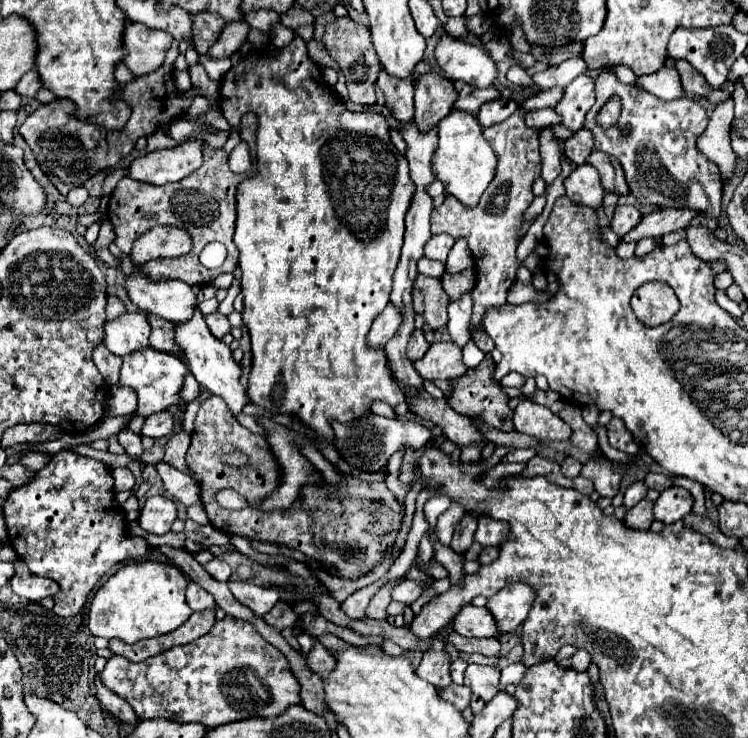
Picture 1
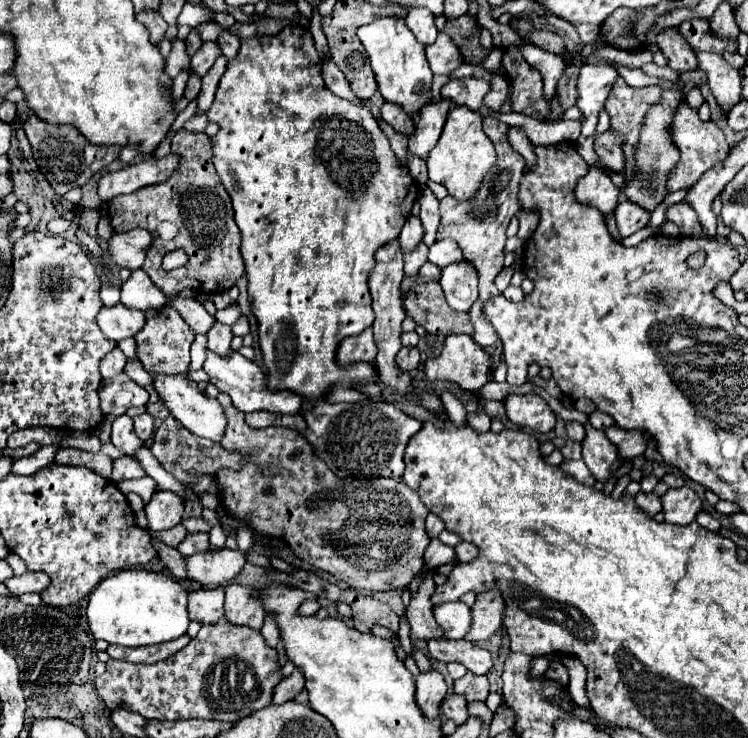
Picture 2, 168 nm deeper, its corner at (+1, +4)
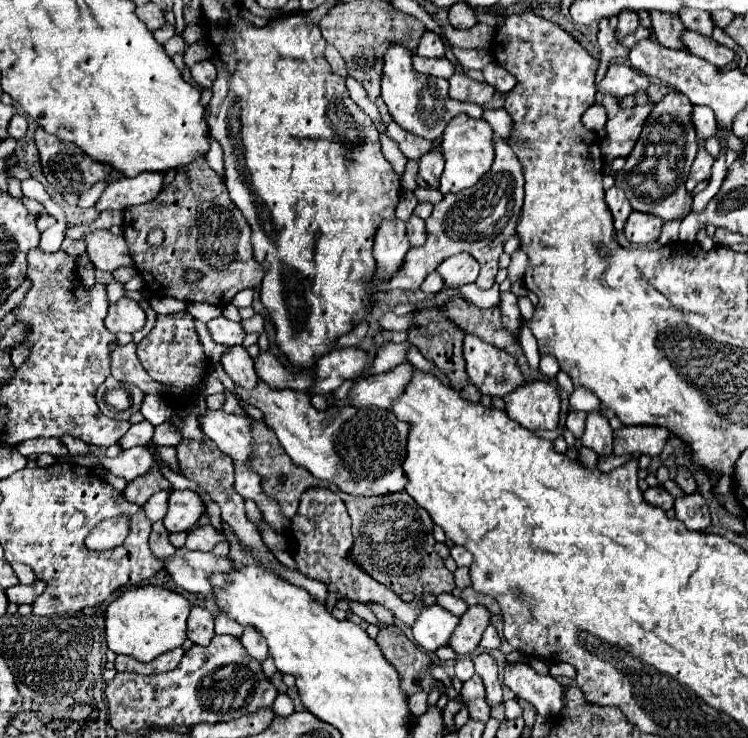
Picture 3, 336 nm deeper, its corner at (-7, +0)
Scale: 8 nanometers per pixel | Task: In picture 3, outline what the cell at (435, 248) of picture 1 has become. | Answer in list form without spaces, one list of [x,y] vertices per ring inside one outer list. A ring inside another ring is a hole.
[[[456,254],[456,256],[446,258],[436,270],[444,278],[444,284],[446,286],[458,288],[458,286],[476,282],[480,264],[470,254]]]

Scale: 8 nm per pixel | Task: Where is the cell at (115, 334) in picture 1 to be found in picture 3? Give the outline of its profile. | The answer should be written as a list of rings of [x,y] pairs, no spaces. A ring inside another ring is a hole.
[[[122,298],[114,304],[110,304],[108,308],[108,316],[104,320],[106,328],[110,332],[128,332],[128,334],[134,334],[138,330],[142,330],[146,322],[146,314],[140,306],[140,302],[132,300],[132,298]]]

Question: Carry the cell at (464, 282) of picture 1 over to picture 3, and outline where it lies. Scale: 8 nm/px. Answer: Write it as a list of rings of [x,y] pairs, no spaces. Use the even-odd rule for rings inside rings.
[[[432,272],[432,276],[426,278],[426,280],[422,282],[422,286],[420,286],[420,290],[426,292],[426,294],[436,294],[436,292],[440,292],[442,288],[444,288],[444,282],[442,282],[442,276],[438,276],[438,272]]]

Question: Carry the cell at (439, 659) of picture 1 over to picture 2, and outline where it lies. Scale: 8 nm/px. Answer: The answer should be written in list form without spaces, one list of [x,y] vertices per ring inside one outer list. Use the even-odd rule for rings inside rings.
[[[436,670],[420,672],[416,678],[416,702],[426,716],[438,716],[438,704],[444,700],[448,684],[444,676]]]

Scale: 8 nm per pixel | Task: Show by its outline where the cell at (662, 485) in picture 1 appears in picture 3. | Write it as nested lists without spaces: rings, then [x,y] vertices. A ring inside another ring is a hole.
[[[678,466],[678,476],[676,476],[676,484],[686,492],[686,494],[692,494],[696,492],[696,480],[694,480],[694,474],[686,468],[686,466]]]

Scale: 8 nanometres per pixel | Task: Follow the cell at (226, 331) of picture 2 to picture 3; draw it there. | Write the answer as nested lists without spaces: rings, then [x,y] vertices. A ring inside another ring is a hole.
[[[230,346],[228,352],[222,356],[222,366],[230,380],[242,388],[254,388],[258,384],[258,376],[254,372],[254,362],[248,356],[246,348]]]

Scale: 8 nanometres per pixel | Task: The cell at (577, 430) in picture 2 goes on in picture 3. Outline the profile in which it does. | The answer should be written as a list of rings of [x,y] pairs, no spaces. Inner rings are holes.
[[[570,412],[566,426],[572,430],[576,438],[580,438],[584,434],[584,422],[586,422],[586,412]]]

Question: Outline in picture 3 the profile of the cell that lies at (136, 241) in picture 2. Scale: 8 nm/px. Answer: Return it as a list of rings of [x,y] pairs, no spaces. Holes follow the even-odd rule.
[[[94,230],[82,236],[88,256],[98,270],[114,272],[120,266],[132,266],[132,258],[124,236],[114,236],[110,230]]]

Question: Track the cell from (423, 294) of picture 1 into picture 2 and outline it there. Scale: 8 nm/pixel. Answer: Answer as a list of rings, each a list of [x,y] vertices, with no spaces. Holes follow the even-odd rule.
[[[434,280],[420,282],[412,286],[410,296],[404,302],[406,314],[414,318],[420,326],[426,328],[428,334],[472,334],[472,322],[468,314],[454,312],[444,296],[442,286]]]

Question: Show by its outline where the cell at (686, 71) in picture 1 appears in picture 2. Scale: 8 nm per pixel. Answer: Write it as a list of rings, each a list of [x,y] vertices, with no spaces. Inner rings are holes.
[[[664,28],[658,34],[658,46],[668,60],[668,66],[676,72],[692,72],[698,70],[698,60],[692,48],[678,36],[676,28]]]

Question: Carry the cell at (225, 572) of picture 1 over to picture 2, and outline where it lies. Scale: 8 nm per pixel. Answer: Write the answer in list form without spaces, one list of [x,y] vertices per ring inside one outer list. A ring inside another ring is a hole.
[[[222,548],[220,552],[202,552],[186,558],[188,578],[204,586],[222,586],[238,576],[244,564],[240,550]]]

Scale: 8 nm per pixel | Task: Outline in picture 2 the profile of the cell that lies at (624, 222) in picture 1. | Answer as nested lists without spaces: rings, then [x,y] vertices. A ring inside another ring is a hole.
[[[620,202],[618,208],[614,210],[614,216],[616,216],[618,232],[620,232],[622,238],[642,230],[648,224],[648,220],[650,220],[650,212],[642,210],[634,202]]]

